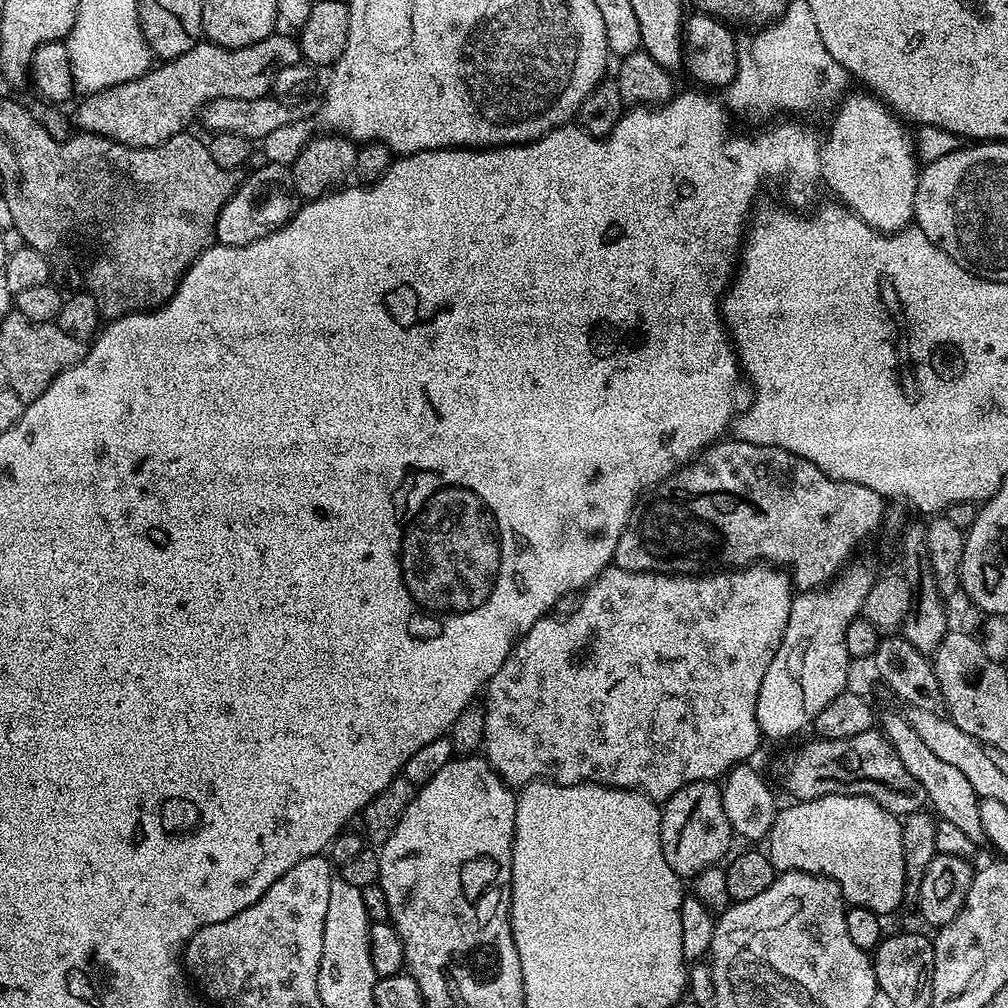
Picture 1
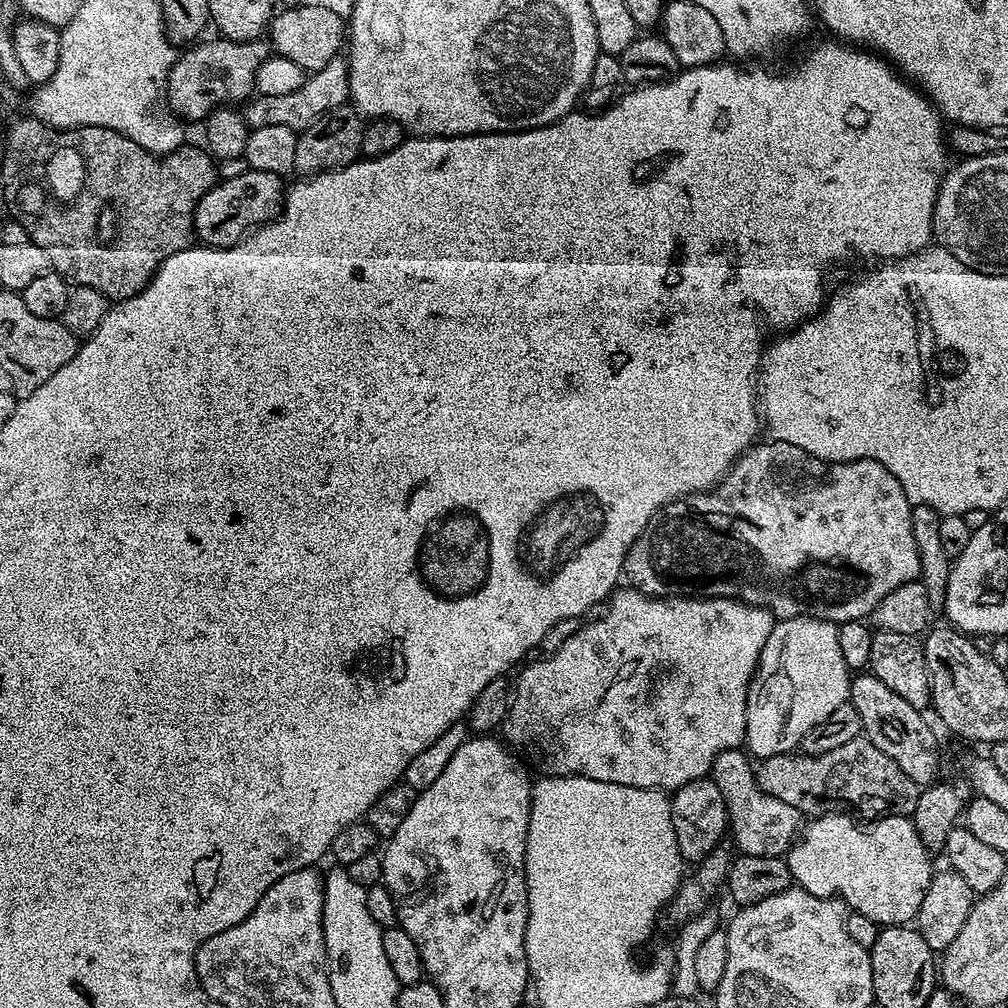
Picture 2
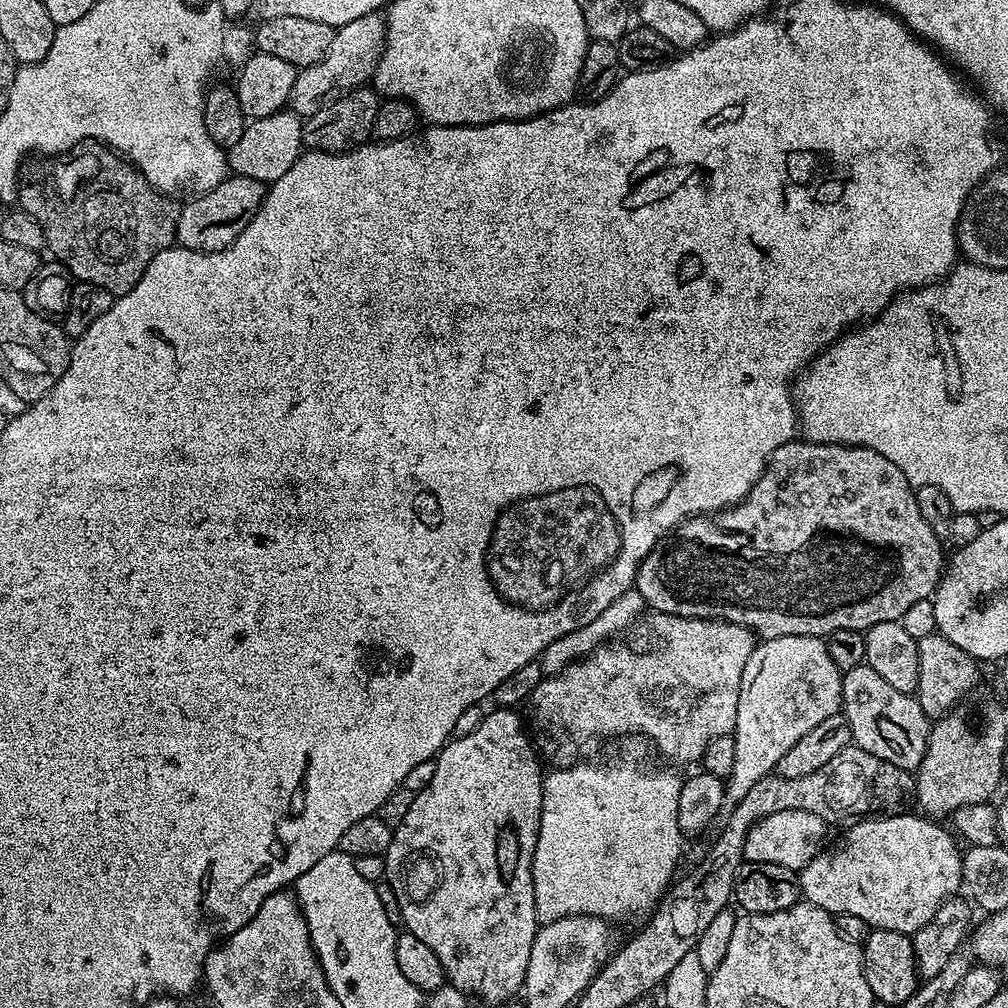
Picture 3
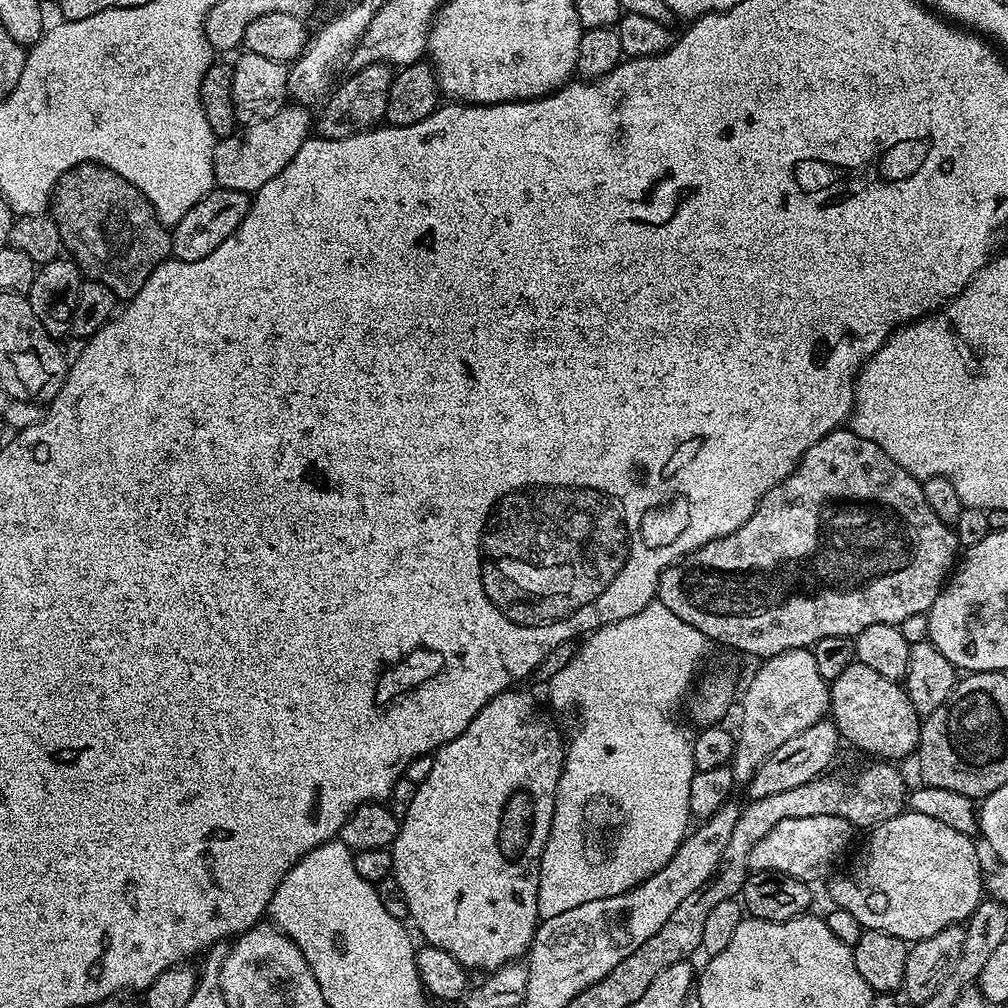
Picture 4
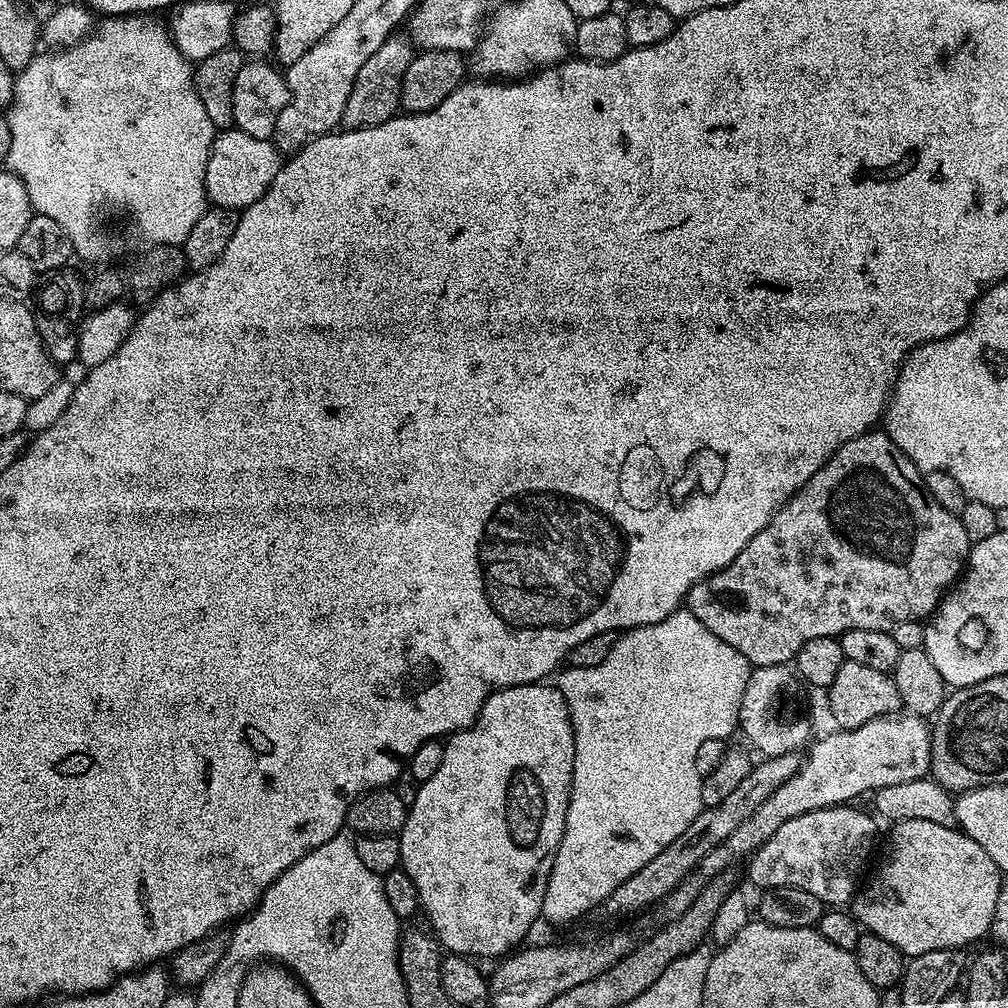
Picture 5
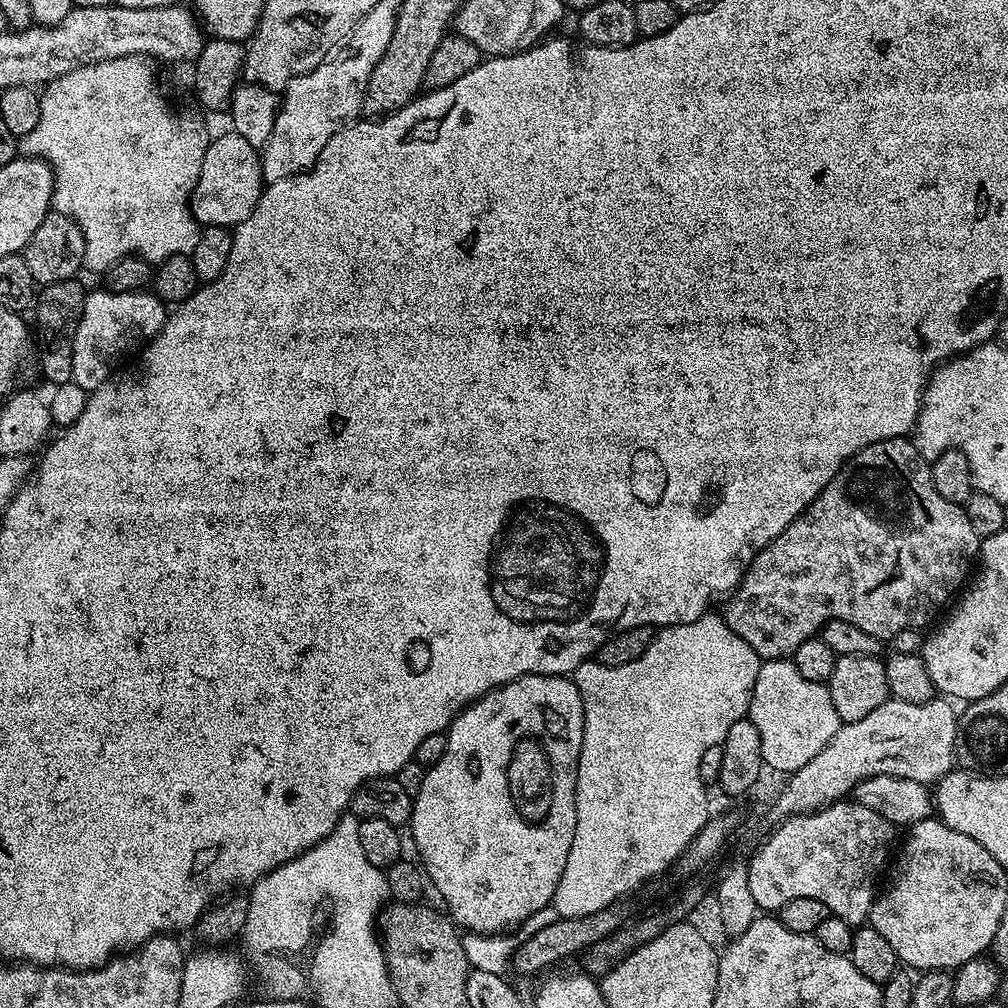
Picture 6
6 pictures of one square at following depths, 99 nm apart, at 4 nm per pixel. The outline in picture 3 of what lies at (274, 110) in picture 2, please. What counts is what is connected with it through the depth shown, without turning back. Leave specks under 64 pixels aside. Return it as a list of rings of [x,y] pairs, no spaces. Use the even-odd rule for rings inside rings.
[[[371,12],[362,18],[354,18],[354,22],[346,22],[346,26],[335,29],[332,33],[330,50],[326,50],[324,59],[310,66],[299,69],[294,78],[294,90],[290,94],[288,104],[297,117],[307,118],[318,114],[330,102],[339,96],[351,92],[361,82],[373,75],[380,53],[384,51],[386,20],[380,12]]]

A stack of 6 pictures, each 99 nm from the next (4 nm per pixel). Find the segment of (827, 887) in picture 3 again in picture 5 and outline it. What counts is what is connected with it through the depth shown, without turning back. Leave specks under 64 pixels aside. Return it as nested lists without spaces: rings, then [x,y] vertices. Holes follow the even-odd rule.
[[[902,820],[893,828],[888,857],[850,905],[861,929],[886,938],[908,958],[947,948],[964,950],[967,944],[987,937],[1002,883],[994,858],[959,827]]]

